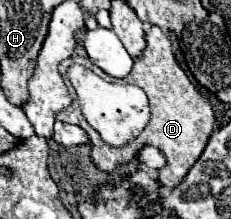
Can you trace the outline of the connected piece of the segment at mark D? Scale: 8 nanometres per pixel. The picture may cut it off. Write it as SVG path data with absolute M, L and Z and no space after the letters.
M153 26L149 32L147 32L147 48L145 52L135 60L133 64L133 72L125 78L125 80L119 80L123 84L135 84L139 88L145 90L147 98L149 98L149 106L151 106L151 120L149 124L145 126L145 130L135 138L131 140L129 144L125 146L109 146L107 142L101 140L101 136L87 123L85 120L73 86L67 77L67 68L71 64L83 64L85 68L93 70L95 74L99 74L103 80L111 80L109 76L105 76L105 72L101 68L97 68L87 56L71 56L67 58L65 62L59 64L59 72L63 76L63 80L68 88L68 91L73 99L71 106L67 106L65 110L61 110L57 114L57 120L61 122L69 122L69 124L77 124L77 126L83 126L87 132L89 132L89 138L91 138L91 158L93 162L105 170L105 172L111 172L117 164L123 164L123 162L135 162L135 152L137 148L141 148L141 144L153 144L157 148L161 148L169 160L169 164L159 172L159 180L163 186L177 186L185 176L187 172L191 170L191 166L199 160L211 132L215 130L215 114L213 114L213 108L209 104L209 100L205 96L199 94L199 90L189 82L187 74L183 72L183 68L177 64L175 60L175 54L171 50L171 42L169 38L163 34L161 28Z

